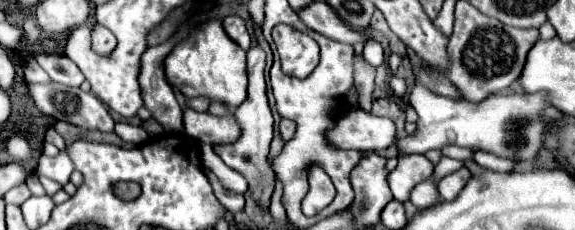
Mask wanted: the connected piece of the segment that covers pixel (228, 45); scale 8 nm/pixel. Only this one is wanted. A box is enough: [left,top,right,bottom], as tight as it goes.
[165,18,247,110]

